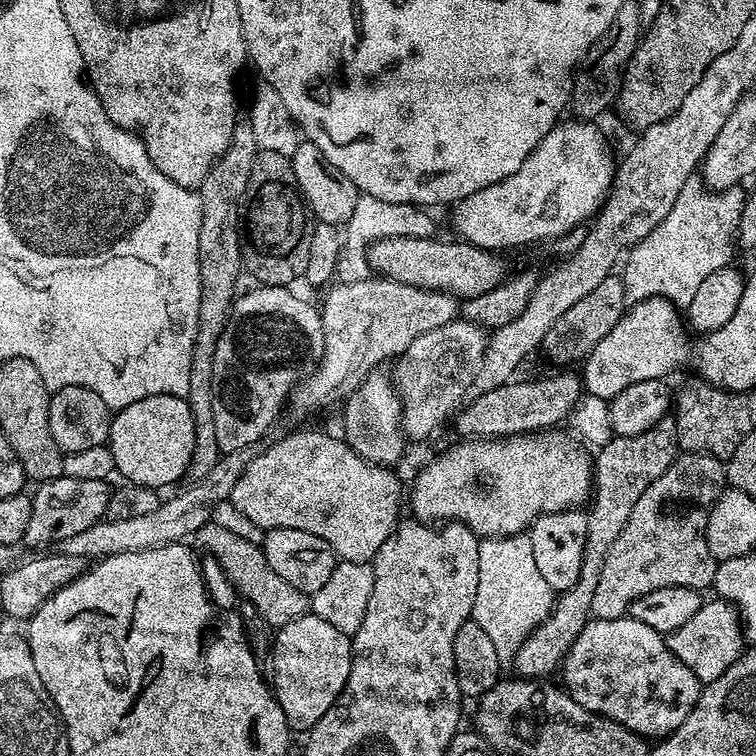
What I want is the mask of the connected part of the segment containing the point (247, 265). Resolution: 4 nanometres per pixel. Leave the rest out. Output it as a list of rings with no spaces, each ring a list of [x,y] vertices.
[[[273,150],[257,151],[254,158],[254,170],[250,170],[250,182],[248,183],[248,194],[246,200],[246,219],[242,224],[242,239],[240,241],[240,255],[243,267],[253,276],[253,281],[259,282],[264,286],[292,286],[295,280],[299,281],[306,270],[306,262],[310,259],[310,213],[307,204],[304,203],[303,196],[296,189],[296,179],[292,169],[292,161],[287,156],[276,154]]]

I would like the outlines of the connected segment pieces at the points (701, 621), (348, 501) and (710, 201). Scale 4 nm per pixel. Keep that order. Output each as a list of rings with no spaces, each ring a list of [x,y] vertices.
[[[719,598],[709,599],[700,607],[698,614],[694,614],[694,618],[678,626],[678,630],[667,633],[666,639],[674,655],[690,666],[692,673],[702,682],[726,674],[737,655],[746,648],[740,613],[736,611],[735,604]]]
[[[292,432],[281,438],[277,444],[269,446],[265,452],[257,451],[252,460],[242,470],[230,497],[234,506],[254,522],[254,526],[265,530],[289,528],[306,530],[322,538],[336,551],[340,560],[350,562],[371,562],[382,550],[382,542],[390,538],[400,516],[400,480],[391,467],[371,464],[344,443],[339,435],[327,436],[324,432]]]
[[[693,174],[682,186],[678,199],[670,208],[669,214],[642,240],[631,249],[622,264],[620,277],[625,287],[628,304],[634,305],[651,298],[668,300],[678,308],[686,308],[694,298],[695,291],[703,279],[714,271],[729,267],[734,250],[736,251],[736,232],[741,224],[747,191],[741,186],[727,188],[726,191],[713,192],[704,185],[703,179]]]

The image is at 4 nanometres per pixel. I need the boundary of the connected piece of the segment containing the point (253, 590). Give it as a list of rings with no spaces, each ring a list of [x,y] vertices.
[[[211,522],[196,532],[194,544],[197,549],[200,547],[202,551],[212,555],[213,562],[224,571],[225,578],[236,587],[237,597],[250,602],[250,606],[254,606],[254,610],[258,610],[258,614],[262,614],[262,618],[269,628],[278,630],[282,626],[294,622],[294,618],[303,616],[309,611],[309,593],[294,590],[294,586],[290,586],[290,582],[284,581],[272,569],[270,562],[266,562],[266,554],[261,545],[246,542],[246,538]]]

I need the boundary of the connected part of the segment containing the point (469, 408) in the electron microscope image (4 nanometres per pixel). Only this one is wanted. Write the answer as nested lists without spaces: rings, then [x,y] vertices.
[[[572,370],[557,372],[560,372],[557,376],[544,376],[541,380],[517,379],[494,390],[486,390],[481,396],[471,397],[470,404],[465,403],[455,415],[457,437],[491,440],[555,429],[571,415],[582,397],[581,377],[577,373],[575,376]]]

